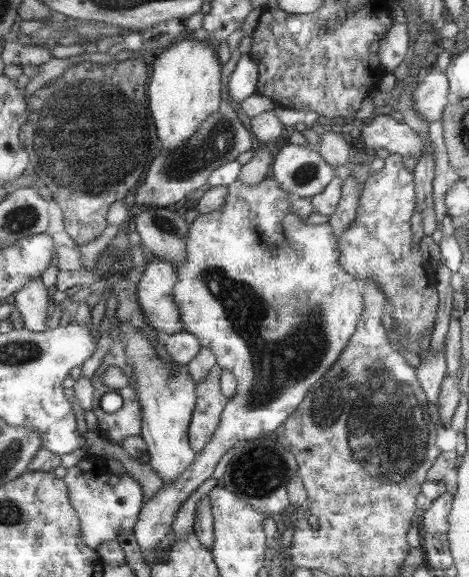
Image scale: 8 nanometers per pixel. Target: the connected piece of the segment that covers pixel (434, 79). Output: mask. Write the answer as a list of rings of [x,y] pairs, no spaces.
[[[433,68],[413,92],[413,107],[427,121],[427,125],[441,119],[443,108],[447,105],[448,79],[443,71]]]

